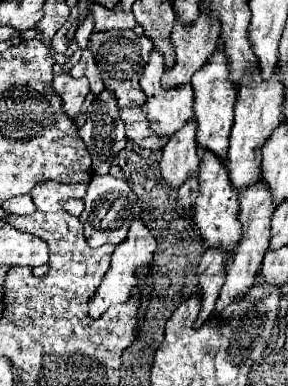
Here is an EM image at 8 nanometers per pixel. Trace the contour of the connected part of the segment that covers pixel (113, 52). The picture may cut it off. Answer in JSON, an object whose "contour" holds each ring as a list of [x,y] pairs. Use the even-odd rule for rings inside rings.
{"contour":[[[136,25],[130,31],[104,31],[104,33],[92,33],[90,37],[92,53],[98,59],[98,67],[102,69],[102,81],[108,89],[114,91],[118,97],[120,107],[126,107],[130,103],[144,103],[146,95],[140,89],[140,77],[144,73],[144,67],[148,63],[148,53],[152,51],[154,43],[150,37],[144,35],[144,29]]]}

